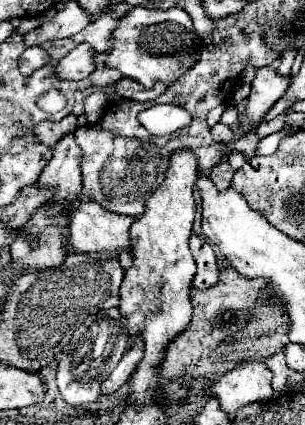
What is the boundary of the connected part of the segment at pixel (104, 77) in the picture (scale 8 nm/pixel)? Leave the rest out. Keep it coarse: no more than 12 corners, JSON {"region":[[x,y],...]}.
{"region":[[106,54],[96,56],[90,80],[96,86],[114,86],[118,70],[106,66]]}

